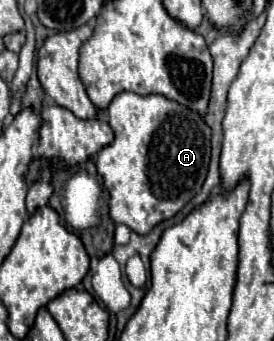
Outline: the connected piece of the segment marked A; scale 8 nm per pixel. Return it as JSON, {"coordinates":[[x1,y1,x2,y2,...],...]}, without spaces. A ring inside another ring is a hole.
{"coordinates":[[130,91,118,93,106,109,108,123,114,129,114,141,106,145,96,159,98,173,110,193,110,217,114,223,124,223,132,231,144,235,160,221,174,217,202,187,210,163,210,127,200,113,166,99,164,95,136,95]]}

